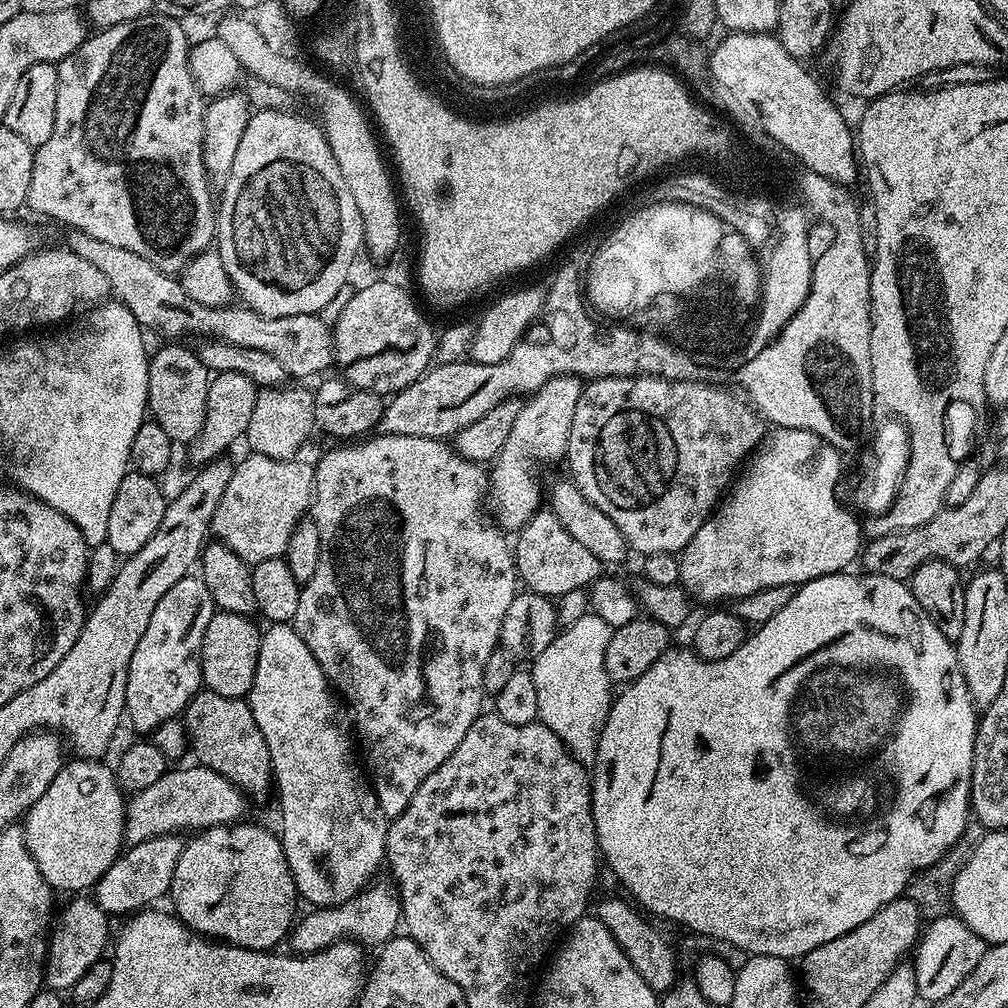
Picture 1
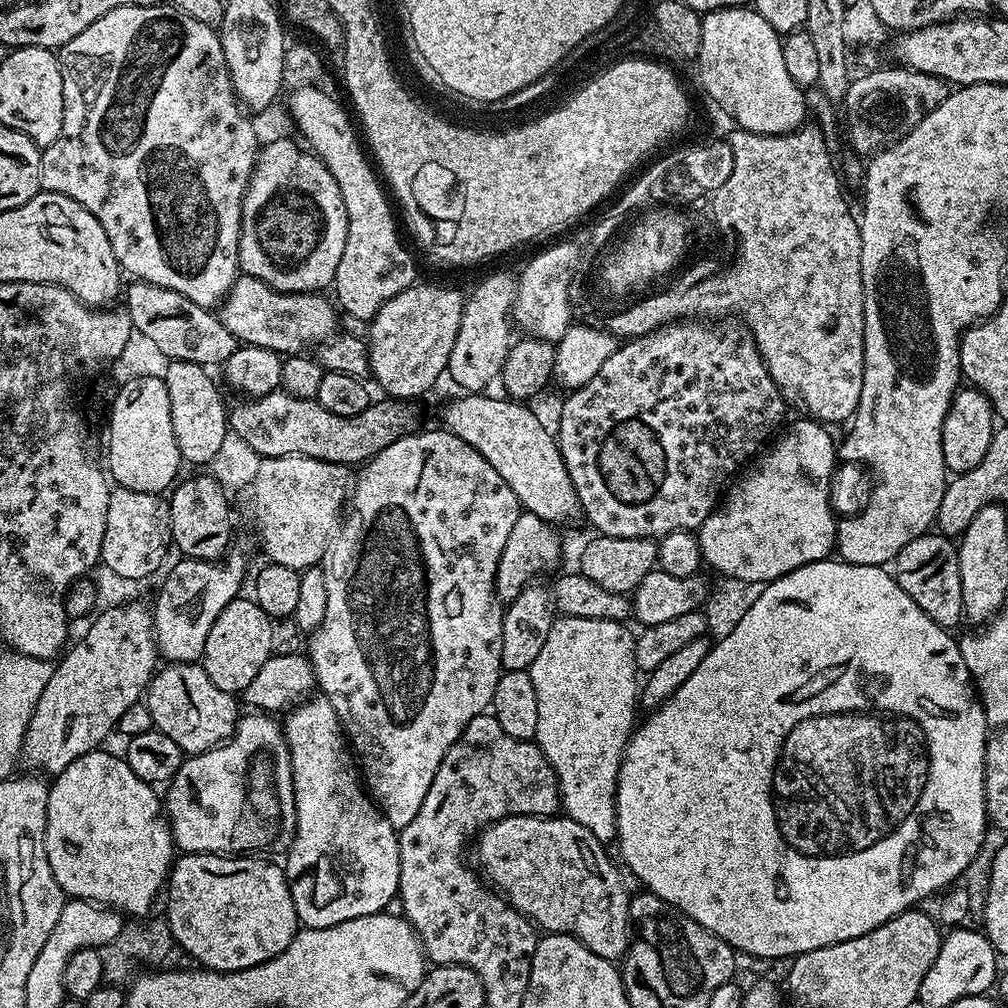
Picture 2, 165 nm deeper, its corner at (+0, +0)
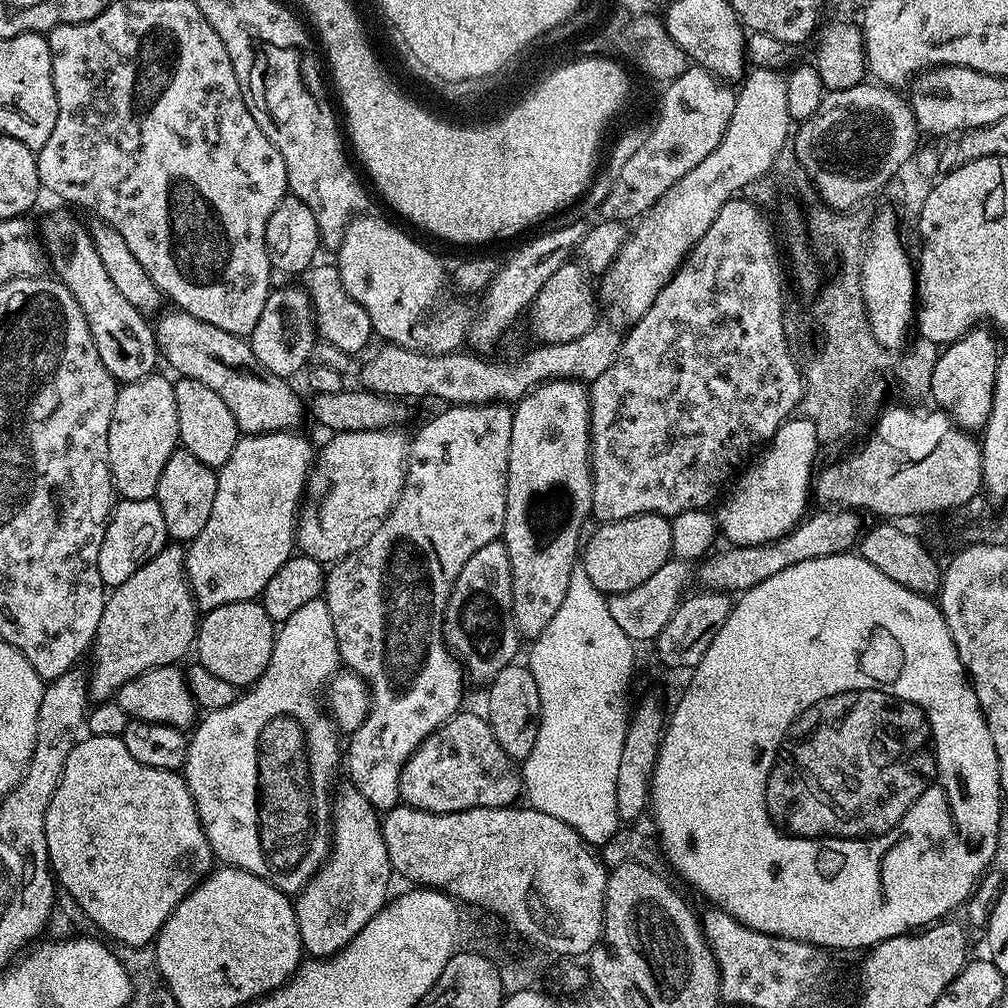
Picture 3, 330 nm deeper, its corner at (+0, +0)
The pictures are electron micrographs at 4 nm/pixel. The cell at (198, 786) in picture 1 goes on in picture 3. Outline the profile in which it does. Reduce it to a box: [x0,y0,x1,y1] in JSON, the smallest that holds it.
[182,598,342,894]

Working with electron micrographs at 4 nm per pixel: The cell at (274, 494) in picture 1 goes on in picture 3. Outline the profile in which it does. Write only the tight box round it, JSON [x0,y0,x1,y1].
[296,430,409,565]

